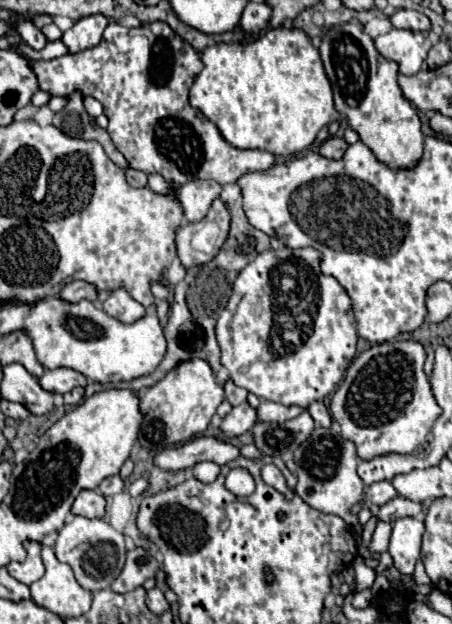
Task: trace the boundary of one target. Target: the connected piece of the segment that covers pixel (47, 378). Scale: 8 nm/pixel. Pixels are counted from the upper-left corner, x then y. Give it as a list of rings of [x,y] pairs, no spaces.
[[[56,368],[56,370],[46,370],[42,378],[38,378],[40,386],[52,394],[66,394],[74,386],[86,386],[88,380],[70,368]]]

